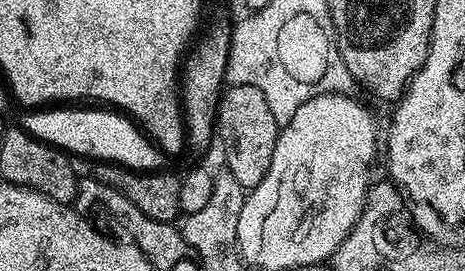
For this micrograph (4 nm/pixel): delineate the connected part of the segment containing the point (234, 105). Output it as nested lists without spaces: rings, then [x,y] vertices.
[[[230,85],[219,99],[216,137],[226,152],[225,168],[240,183],[244,190],[256,188],[268,175],[268,167],[272,163],[272,151],[276,151],[276,139],[280,127],[264,94],[256,87],[247,85]]]

